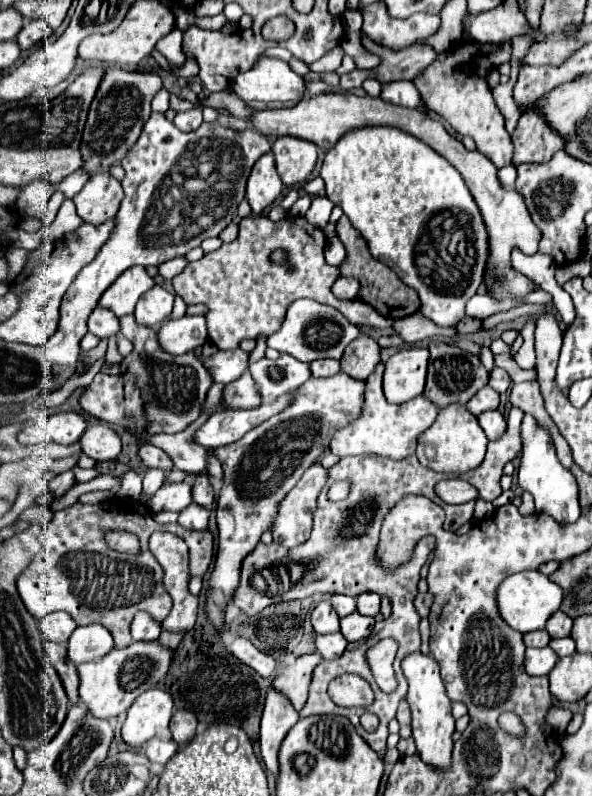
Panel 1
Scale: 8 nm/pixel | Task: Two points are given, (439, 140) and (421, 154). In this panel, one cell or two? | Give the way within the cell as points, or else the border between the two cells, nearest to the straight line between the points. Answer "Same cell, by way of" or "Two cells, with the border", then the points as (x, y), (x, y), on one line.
Two cells, with the border (392, 128), (403, 130), (424, 142), (426, 146), (430, 146), (440, 156), (446, 158), (460, 172), (460, 175)

